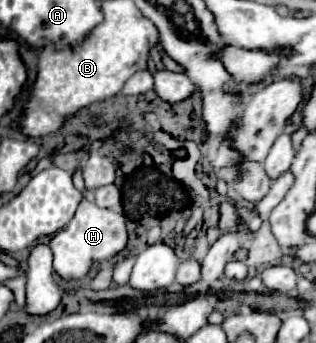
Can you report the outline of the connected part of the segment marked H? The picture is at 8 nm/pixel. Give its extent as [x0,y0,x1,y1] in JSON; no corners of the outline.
[50,199,128,281]

